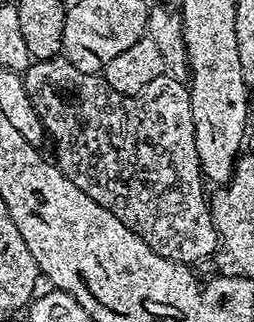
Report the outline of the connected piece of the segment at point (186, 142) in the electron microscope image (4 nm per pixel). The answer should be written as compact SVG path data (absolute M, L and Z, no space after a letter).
M63 56L44 61L33 61L32 65L24 71L22 77L26 92L32 98L33 108L37 110L37 114L41 118L47 137L60 142L60 158L58 157L60 171L67 174L74 185L82 188L82 192L86 192L86 196L90 196L90 200L94 200L98 204L102 204L102 208L114 212L114 216L118 216L118 220L122 220L122 224L126 224L126 228L130 228L142 240L146 240L146 244L150 244L150 248L154 248L154 252L158 252L175 262L197 264L196 262L202 261L203 258L210 257L215 252L216 246L218 250L218 242L215 237L212 237L213 239L200 238L200 225L206 222L206 196L204 200L204 192L200 188L202 175L200 173L200 161L198 160L198 148L194 140L192 92L185 83L184 86L180 83L181 79L179 77L161 76L155 78L140 94L136 94L133 98L114 92L114 88L110 88L110 84L106 84L106 80L100 74L78 72L78 68L74 68L74 64L70 64L67 58Z

